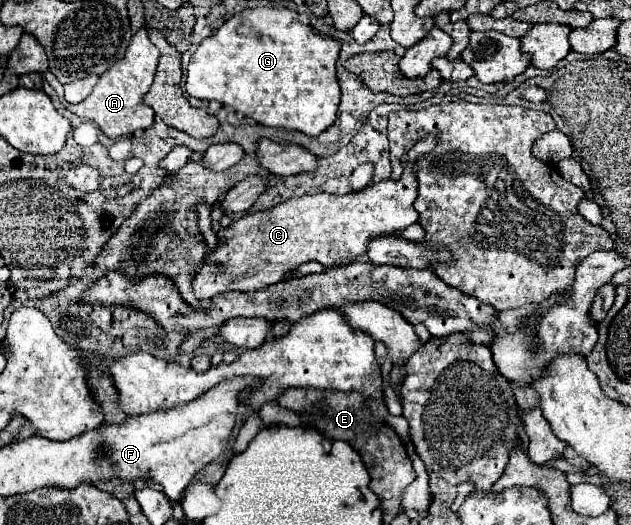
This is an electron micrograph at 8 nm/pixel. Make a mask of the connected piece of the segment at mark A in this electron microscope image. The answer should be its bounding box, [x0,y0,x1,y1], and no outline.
[65,28,159,140]

